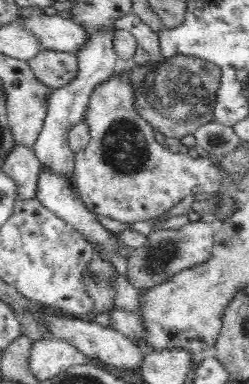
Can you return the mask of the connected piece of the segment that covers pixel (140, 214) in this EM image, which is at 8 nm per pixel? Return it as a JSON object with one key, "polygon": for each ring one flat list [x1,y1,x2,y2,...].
{"polygon":[[116,75,116,79,114,79,114,81,110,81,106,87,96,87,96,89,94,89,94,95,92,95,92,99,90,99,90,109,88,109,88,113,86,113,86,123,88,123,88,127,90,127,90,143,88,143,88,147,86,147,82,153,76,153,74,183,76,183,76,187,78,187,78,195,82,197,82,201,86,203,86,207,88,207,92,213,102,215,102,217,110,217,110,219,116,219,116,221,122,221,122,223,150,221,150,219,160,217,166,209,174,207,176,203,180,203,180,201,182,201,184,197,188,197,188,195,192,195,192,197,194,197,196,193,204,193,204,195,208,195,208,197,210,197,210,193,220,191,222,175,220,175,218,167,210,161,210,157,192,159,192,157,188,157,188,153,184,153,184,151,172,151,172,149,168,149,166,145,156,143,156,139,154,139,154,131,152,131,152,129,154,129,154,127,152,127,152,123,150,123,150,121,146,121,146,119,136,111,136,105,134,105,134,85,130,85,126,77]]}

